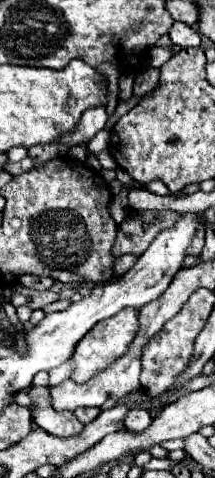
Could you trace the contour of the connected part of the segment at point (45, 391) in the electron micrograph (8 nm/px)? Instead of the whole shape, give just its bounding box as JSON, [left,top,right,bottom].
[28,387,84,437]

